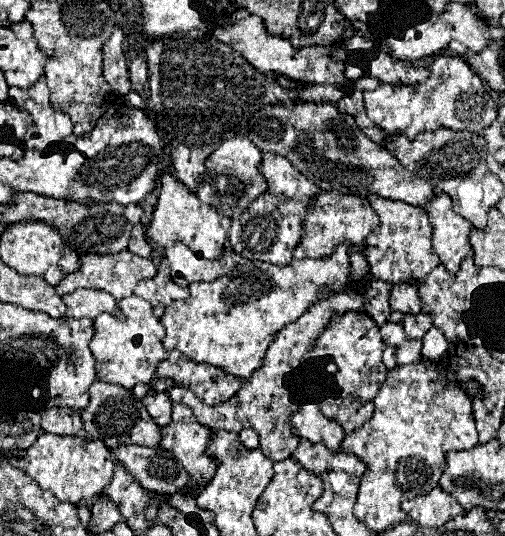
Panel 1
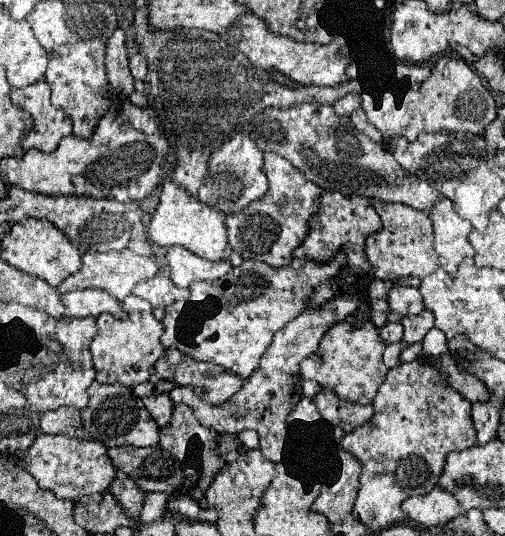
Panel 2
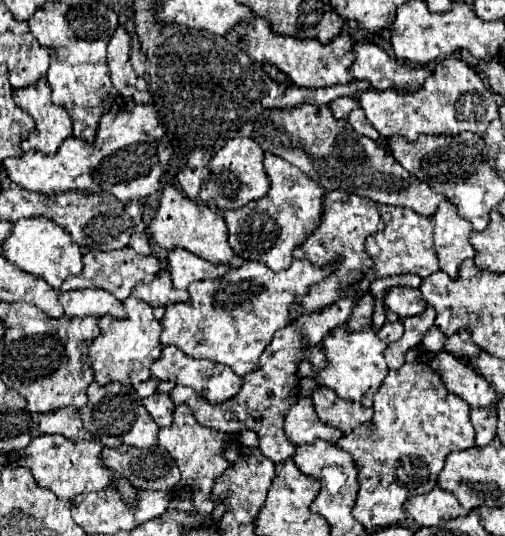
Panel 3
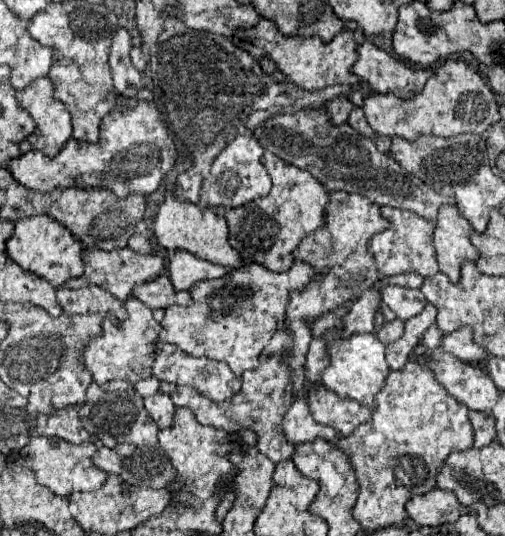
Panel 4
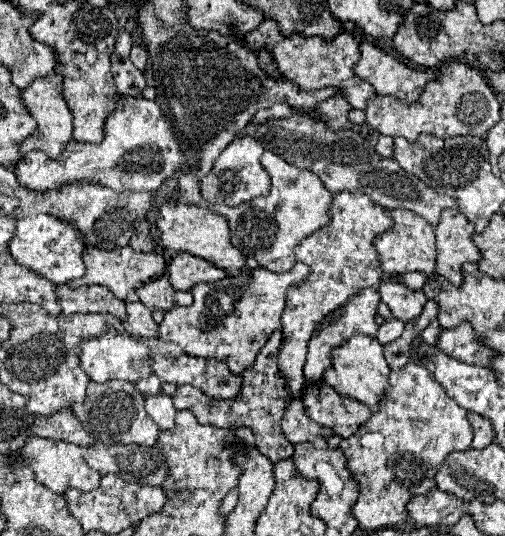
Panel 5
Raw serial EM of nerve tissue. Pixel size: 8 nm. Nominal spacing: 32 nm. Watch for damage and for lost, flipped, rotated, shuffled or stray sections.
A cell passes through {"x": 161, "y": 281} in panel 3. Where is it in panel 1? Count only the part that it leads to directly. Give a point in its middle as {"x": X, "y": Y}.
{"x": 160, "y": 291}

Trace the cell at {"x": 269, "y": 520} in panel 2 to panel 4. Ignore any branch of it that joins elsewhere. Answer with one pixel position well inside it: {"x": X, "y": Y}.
{"x": 286, "y": 520}

